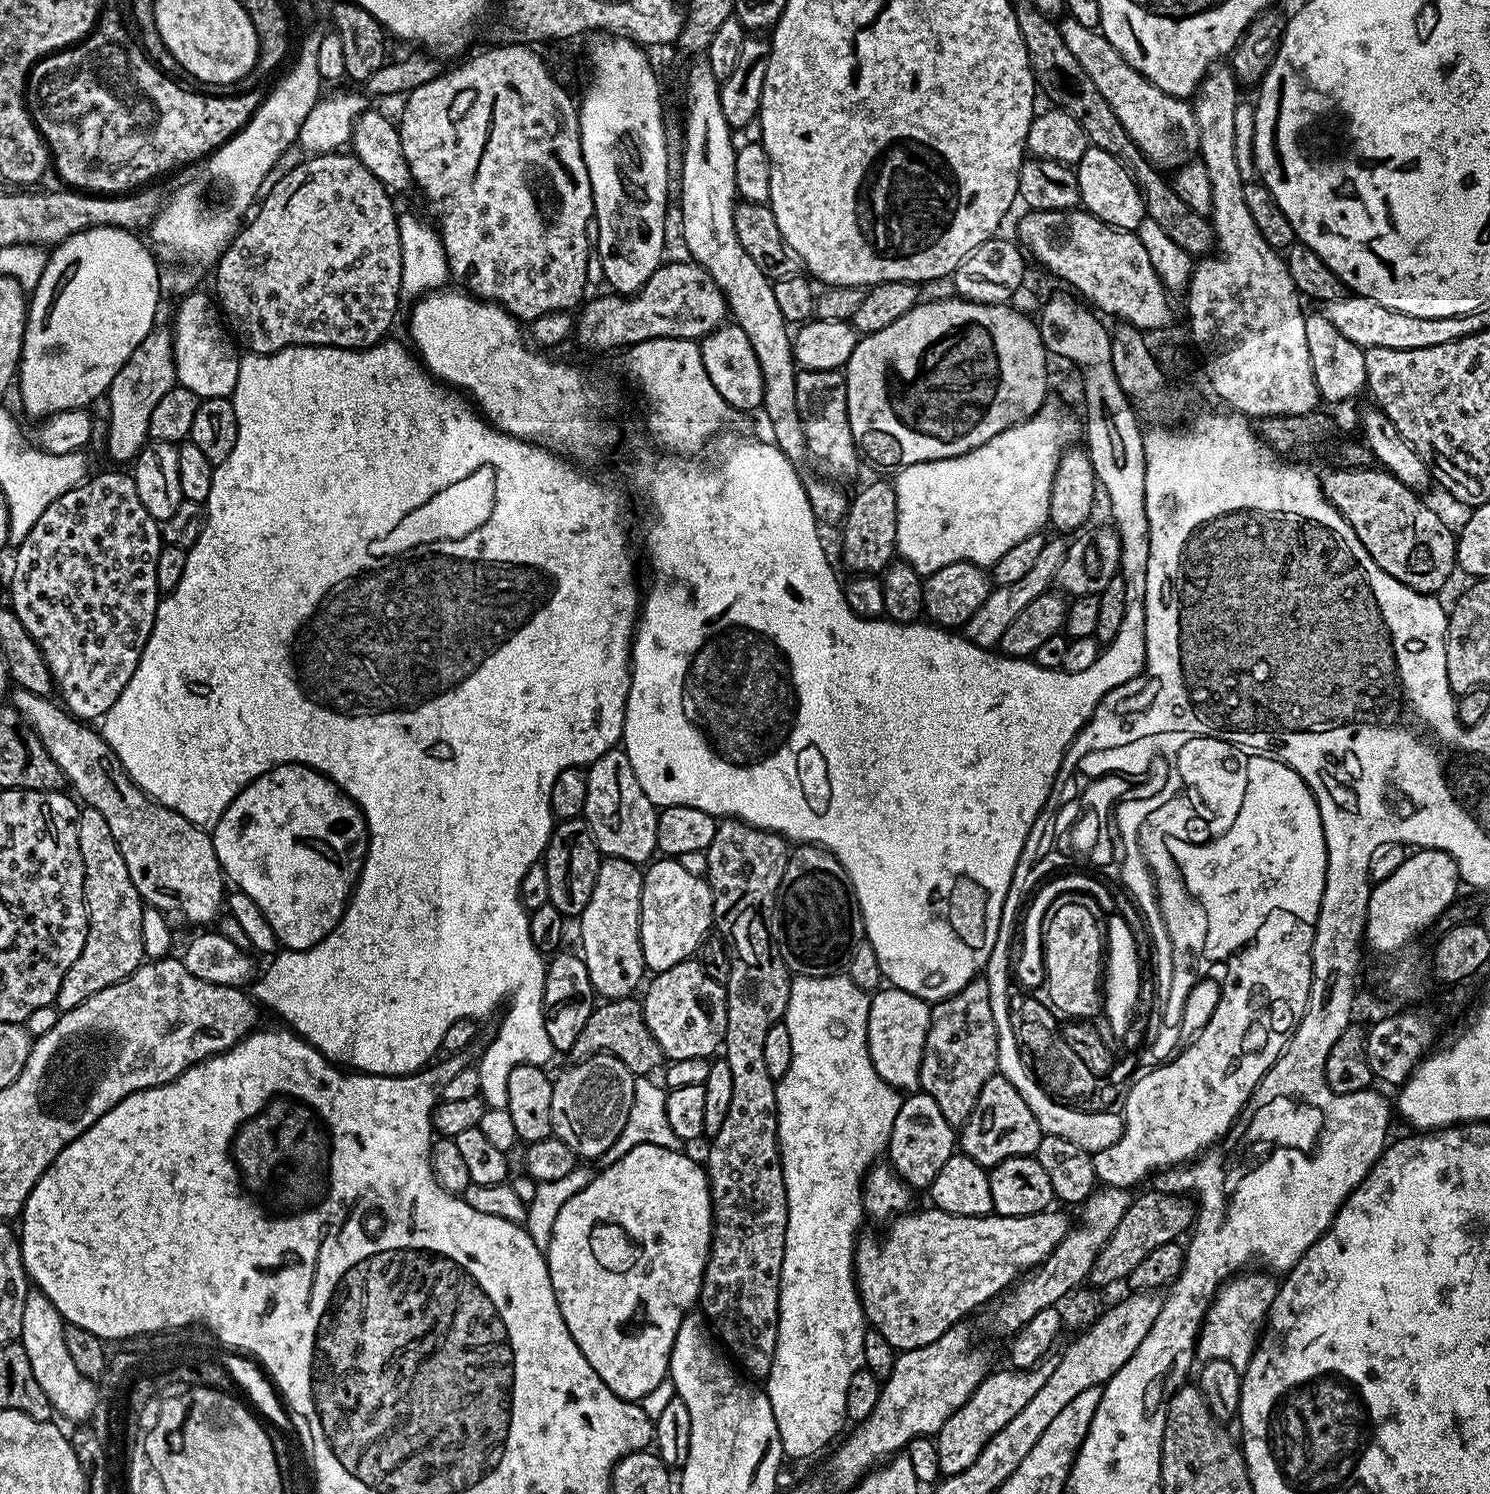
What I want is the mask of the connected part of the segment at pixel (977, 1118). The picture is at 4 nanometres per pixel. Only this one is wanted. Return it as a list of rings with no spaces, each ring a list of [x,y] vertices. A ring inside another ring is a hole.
[[[997,1074],[982,1086],[970,1118],[959,1129],[958,1148],[974,1162],[991,1166],[1006,1158],[1033,1155],[1041,1135],[1040,1123],[1034,1118],[1030,1106],[1026,1106],[1026,1098],[1018,1094],[1005,1076]]]

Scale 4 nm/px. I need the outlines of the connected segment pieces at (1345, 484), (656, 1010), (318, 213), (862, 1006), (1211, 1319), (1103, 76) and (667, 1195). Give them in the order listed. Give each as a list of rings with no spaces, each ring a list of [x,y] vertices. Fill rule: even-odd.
[[[1365,466],[1362,468],[1337,467],[1337,472],[1323,473],[1322,487],[1324,496],[1339,510],[1348,521],[1348,525],[1358,534],[1358,542],[1366,546],[1366,554],[1378,562],[1386,574],[1390,574],[1398,582],[1415,592],[1425,594],[1440,594],[1440,591],[1448,584],[1452,572],[1456,567],[1456,538],[1457,533],[1448,529],[1448,524],[1427,504],[1419,500],[1413,489],[1407,488],[1398,478],[1381,470],[1376,466]]]
[[[692,958],[678,966],[670,966],[670,970],[655,973],[651,979],[642,995],[644,1021],[665,1057],[669,1061],[711,1057],[712,1051],[723,1045],[726,1034],[728,994],[725,985],[710,978],[710,974],[706,974],[706,970]]]
[[[344,150],[322,152],[301,159],[300,164],[290,170],[270,194],[266,194],[255,209],[252,221],[245,223],[234,236],[231,244],[221,253],[214,264],[216,269],[215,299],[226,321],[227,327],[234,333],[248,352],[257,352],[265,356],[283,348],[320,344],[331,348],[372,348],[389,335],[392,323],[396,320],[396,307],[402,304],[400,287],[402,286],[402,246],[398,242],[398,211],[392,205],[392,197],[382,181],[374,176],[359,161],[358,157]]]
[[[846,974],[834,976],[796,976],[790,986],[788,1008],[784,1011],[783,1024],[790,1030],[790,1070],[781,1080],[776,1081],[776,1117],[778,1118],[778,1142],[780,1143],[780,1165],[786,1182],[786,1250],[782,1258],[782,1274],[780,1275],[780,1317],[778,1318],[778,1346],[774,1354],[774,1366],[770,1366],[770,1374],[766,1377],[766,1391],[770,1410],[774,1410],[774,1422],[778,1422],[778,1438],[782,1442],[785,1457],[793,1456],[796,1460],[804,1460],[815,1452],[820,1452],[846,1425],[846,1389],[850,1386],[850,1378],[864,1368],[864,1351],[862,1342],[866,1331],[864,1308],[860,1304],[860,1295],[856,1293],[856,1274],[854,1257],[856,1242],[861,1231],[860,1219],[865,1219],[864,1211],[864,1177],[868,1169],[877,1163],[878,1158],[885,1155],[888,1139],[894,1130],[894,1118],[898,1118],[898,1110],[902,1099],[901,1093],[891,1088],[874,1070],[874,1062],[870,1062],[868,1049],[868,1015],[870,1014],[870,996]]]
[[[1252,1270],[1233,1275],[1213,1295],[1212,1303],[1204,1314],[1204,1323],[1200,1326],[1200,1335],[1196,1337],[1196,1355],[1201,1361],[1222,1358],[1242,1374],[1247,1370],[1250,1358],[1256,1353],[1262,1327],[1279,1288],[1277,1281],[1269,1273],[1248,1271]]]
[[[1065,15],[1058,25],[1062,42],[1078,58],[1086,74],[1098,86],[1099,93],[1113,108],[1118,121],[1122,122],[1126,134],[1153,167],[1175,170],[1199,153],[1200,127],[1187,99],[1166,94],[1138,70],[1131,68],[1124,61],[1123,54],[1105,38],[1103,32],[1090,26],[1082,26],[1082,22],[1074,22],[1070,15]]]
[[[653,1144],[634,1146],[630,1154],[623,1156],[618,1162],[601,1167],[600,1173],[593,1175],[584,1189],[574,1194],[558,1213],[554,1220],[553,1233],[546,1251],[548,1273],[552,1289],[558,1302],[558,1310],[562,1310],[562,1318],[566,1322],[566,1330],[578,1342],[578,1350],[594,1366],[594,1374],[614,1390],[624,1400],[640,1402],[658,1382],[662,1382],[669,1375],[668,1363],[672,1357],[674,1338],[678,1334],[678,1326],[682,1326],[684,1317],[697,1307],[700,1298],[700,1287],[708,1261],[708,1250],[712,1246],[712,1195],[708,1189],[708,1173],[705,1165],[691,1160],[686,1153],[676,1148],[663,1148]]]

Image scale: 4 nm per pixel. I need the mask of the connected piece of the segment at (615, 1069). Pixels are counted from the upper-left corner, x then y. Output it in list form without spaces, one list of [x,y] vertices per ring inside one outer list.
[[[599,1052],[569,1065],[552,1081],[552,1131],[581,1161],[596,1162],[610,1150],[610,1146],[614,1146],[626,1122],[632,1119],[630,1106],[634,1106],[637,1077],[632,1075],[626,1062],[614,1058],[609,1052]]]

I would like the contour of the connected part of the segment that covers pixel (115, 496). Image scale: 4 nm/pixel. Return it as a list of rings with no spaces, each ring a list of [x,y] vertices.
[[[127,471],[100,472],[94,476],[54,498],[26,538],[19,541],[20,549],[12,564],[10,601],[18,622],[26,626],[46,658],[63,707],[85,722],[103,718],[110,706],[118,702],[122,690],[126,690],[126,682],[134,678],[150,630],[154,630],[156,606],[162,599],[156,581],[156,563],[162,547],[160,524],[142,506],[134,478]]]

